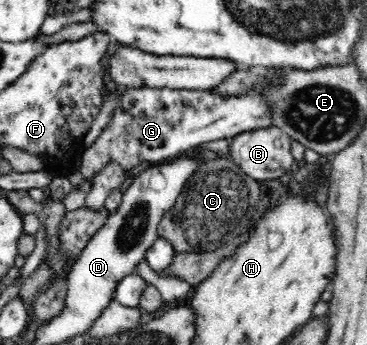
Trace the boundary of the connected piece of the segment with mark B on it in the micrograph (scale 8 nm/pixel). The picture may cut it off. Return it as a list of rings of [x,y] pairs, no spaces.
[[[277,125],[242,132],[231,139],[230,158],[243,169],[245,174],[256,181],[279,178],[282,174],[287,173],[287,170],[296,161],[291,151],[291,139]]]

